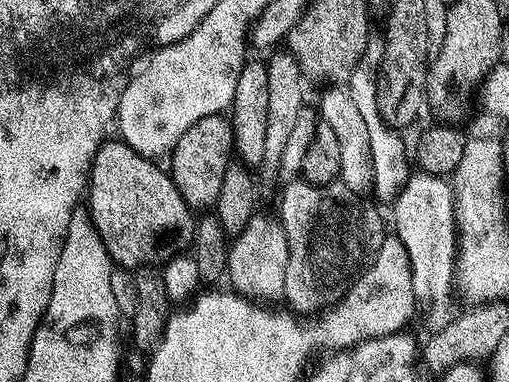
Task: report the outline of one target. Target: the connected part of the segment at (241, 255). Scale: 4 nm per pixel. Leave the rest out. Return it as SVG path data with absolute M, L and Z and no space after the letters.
M254 217L244 226L244 232L235 236L227 248L226 279L232 282L231 290L243 298L272 305L275 299L278 301L284 299L287 260L288 246L284 228L279 222L272 220L271 223L268 219Z

